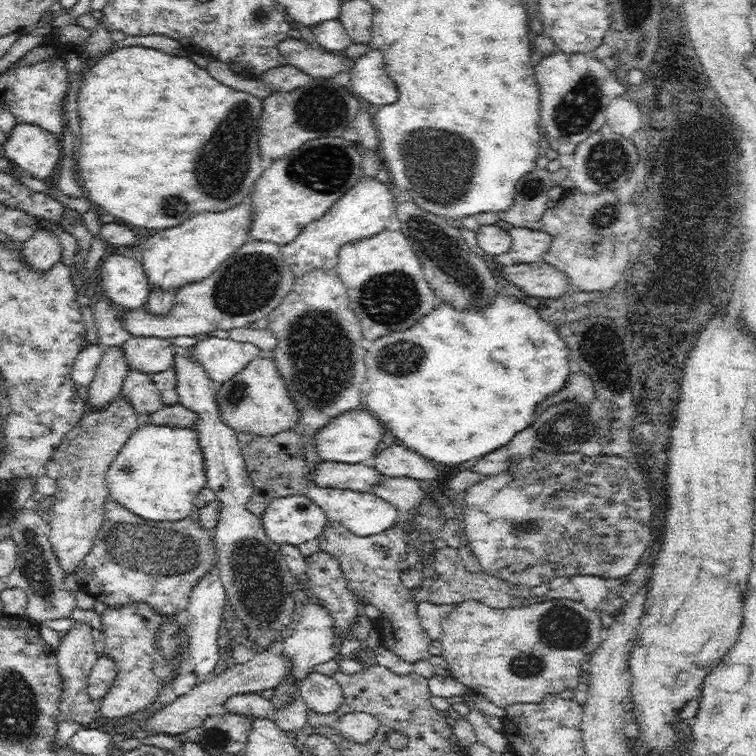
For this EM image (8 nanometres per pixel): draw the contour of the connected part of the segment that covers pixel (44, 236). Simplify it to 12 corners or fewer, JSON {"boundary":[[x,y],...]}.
{"boundary":[[42,223],[23,242],[26,265],[40,273],[62,258],[56,232]]}

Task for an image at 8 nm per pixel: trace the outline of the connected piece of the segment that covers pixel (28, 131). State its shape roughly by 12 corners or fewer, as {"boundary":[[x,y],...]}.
{"boundary":[[14,125],[2,145],[12,165],[42,181],[63,156],[61,136]]}

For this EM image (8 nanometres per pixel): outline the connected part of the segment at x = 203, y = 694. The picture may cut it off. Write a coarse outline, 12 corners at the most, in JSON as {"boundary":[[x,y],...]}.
{"boundary":[[260,650],[156,710],[144,730],[180,736],[230,696],[275,688],[290,657]]}

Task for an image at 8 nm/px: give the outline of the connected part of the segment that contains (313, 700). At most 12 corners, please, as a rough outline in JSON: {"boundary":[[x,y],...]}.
{"boundary":[[313,671],[298,693],[311,711],[334,712],[344,702],[335,678]]}

